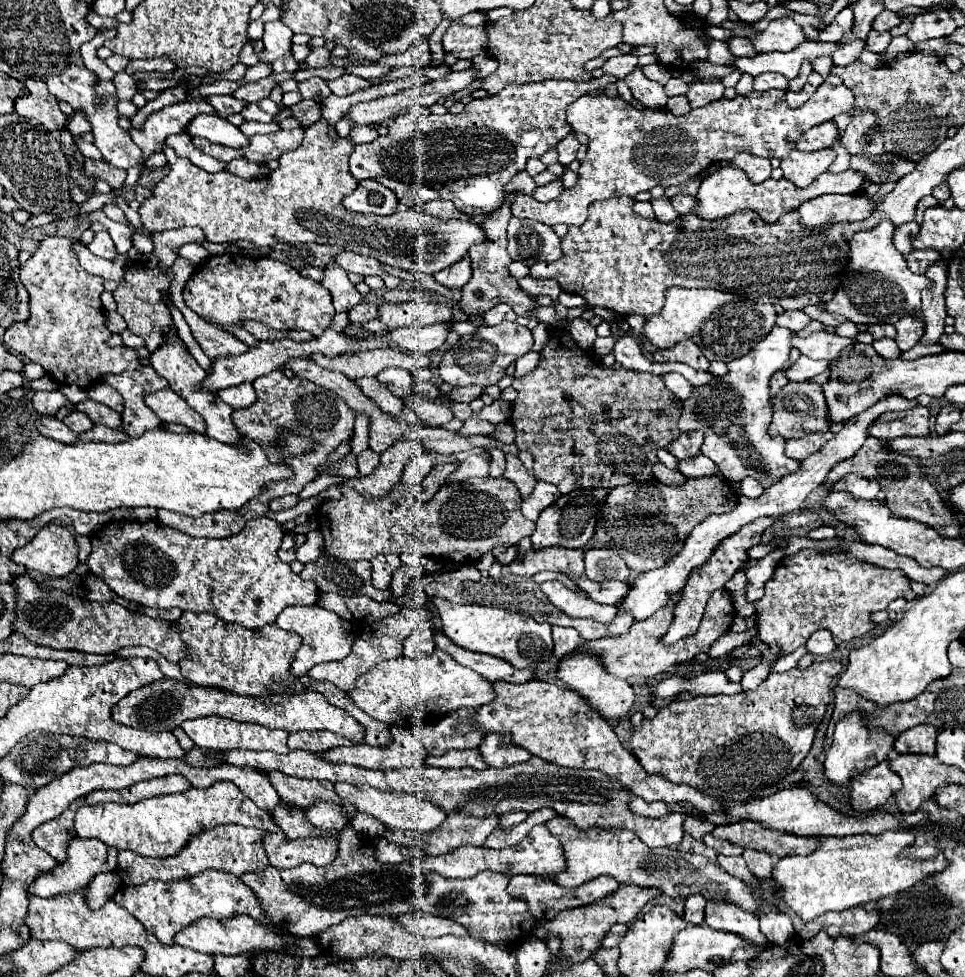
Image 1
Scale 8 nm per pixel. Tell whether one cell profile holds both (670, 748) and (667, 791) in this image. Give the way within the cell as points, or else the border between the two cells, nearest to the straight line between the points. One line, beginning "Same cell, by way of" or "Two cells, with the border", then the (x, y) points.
Two cells, with the border (631, 751), (647, 773), (661, 774), (670, 782), (687, 784), (701, 793), (705, 793), (705, 795), (717, 798), (728, 806)

